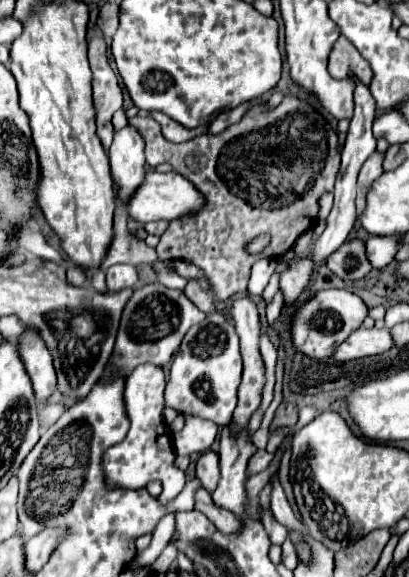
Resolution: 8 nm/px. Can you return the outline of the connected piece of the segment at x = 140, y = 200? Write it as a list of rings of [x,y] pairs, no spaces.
[[[148,172],[146,180],[144,180],[144,188],[138,188],[138,194],[134,194],[134,200],[130,200],[128,206],[130,206],[130,216],[136,222],[146,224],[146,222],[158,222],[158,220],[172,222],[176,218],[194,216],[206,206],[206,200],[194,188],[194,184],[190,184],[190,180],[186,180],[178,172],[168,172],[168,174]]]

